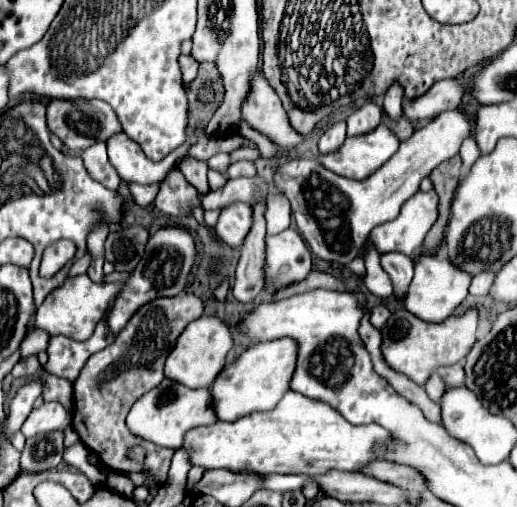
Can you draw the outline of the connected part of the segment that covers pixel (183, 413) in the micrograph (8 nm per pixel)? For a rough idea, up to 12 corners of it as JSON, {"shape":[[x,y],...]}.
{"shape":[[164,379],[126,417],[136,437],[176,451],[218,421],[208,389]]}

